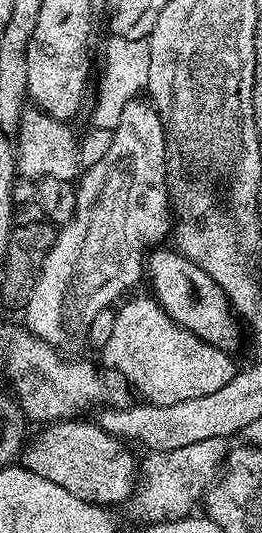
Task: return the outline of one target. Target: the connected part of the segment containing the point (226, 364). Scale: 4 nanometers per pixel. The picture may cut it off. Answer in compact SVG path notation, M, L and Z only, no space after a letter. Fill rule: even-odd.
M147 294L115 312L113 334L105 342L101 356L110 371L119 373L134 391L136 388L146 403L157 406L173 406L189 398L213 394L237 371L237 365L224 349L215 348L180 324L174 324L161 305Z

